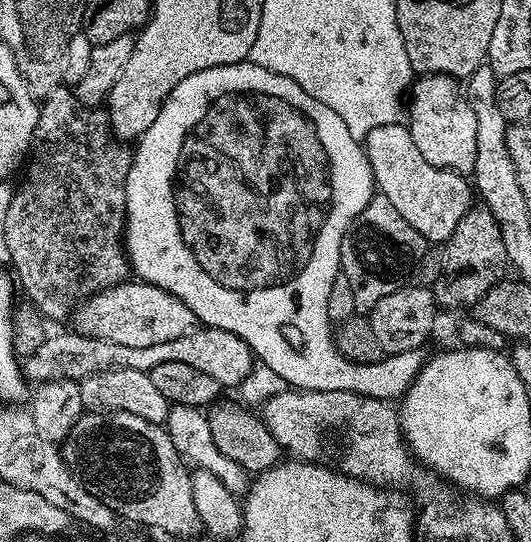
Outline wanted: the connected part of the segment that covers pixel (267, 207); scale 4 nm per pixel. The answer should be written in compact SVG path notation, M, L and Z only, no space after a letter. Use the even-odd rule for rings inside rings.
M248 60L214 66L193 72L193 76L185 76L185 80L181 80L181 84L177 84L177 88L169 92L161 112L157 112L157 120L153 120L146 132L139 135L137 145L131 155L131 167L127 173L125 245L131 269L142 281L177 296L195 313L196 319L204 327L219 327L241 336L249 344L256 359L269 364L269 368L273 368L273 372L277 372L277 376L281 376L288 387L302 391L353 392L363 394L366 398L384 400L402 399L421 372L425 361L422 349L410 350L405 360L399 356L387 356L382 362L351 362L335 346L333 323L327 307L329 288L333 288L333 280L341 272L341 244L351 221L363 211L365 204L369 204L377 187L366 149L361 145L360 139L355 138L349 128L345 128L345 120L341 120L341 116L337 116L333 108L309 96L309 92L305 92L301 84L289 80L289 76L269 72L269 68L261 68L256 62Z

